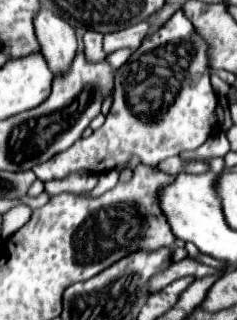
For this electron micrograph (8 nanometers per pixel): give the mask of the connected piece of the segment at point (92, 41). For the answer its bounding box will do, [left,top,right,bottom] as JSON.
[84,32,106,62]

